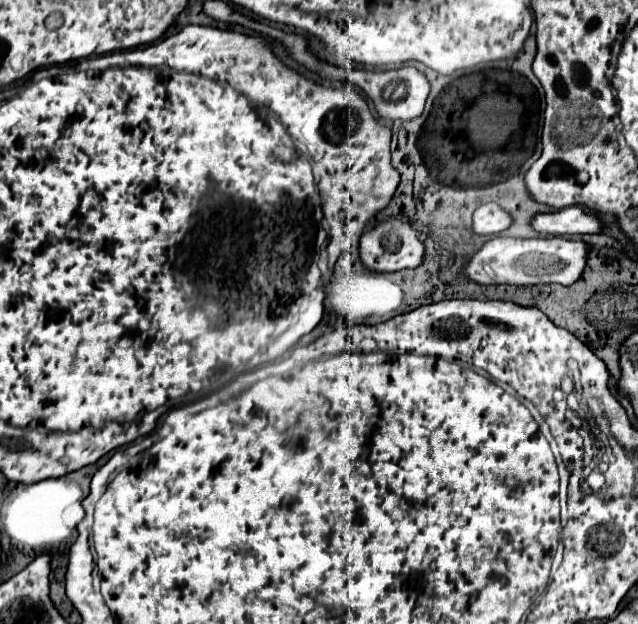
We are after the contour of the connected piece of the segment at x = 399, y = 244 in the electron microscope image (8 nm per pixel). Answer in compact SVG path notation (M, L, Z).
M399 212L383 222L379 222L373 230L367 230L361 234L359 240L359 256L361 262L375 272L395 272L395 270L403 270L403 268L417 268L423 262L423 254L425 254L425 246L423 242L417 238L417 230L413 230L411 226L411 218L405 212Z

